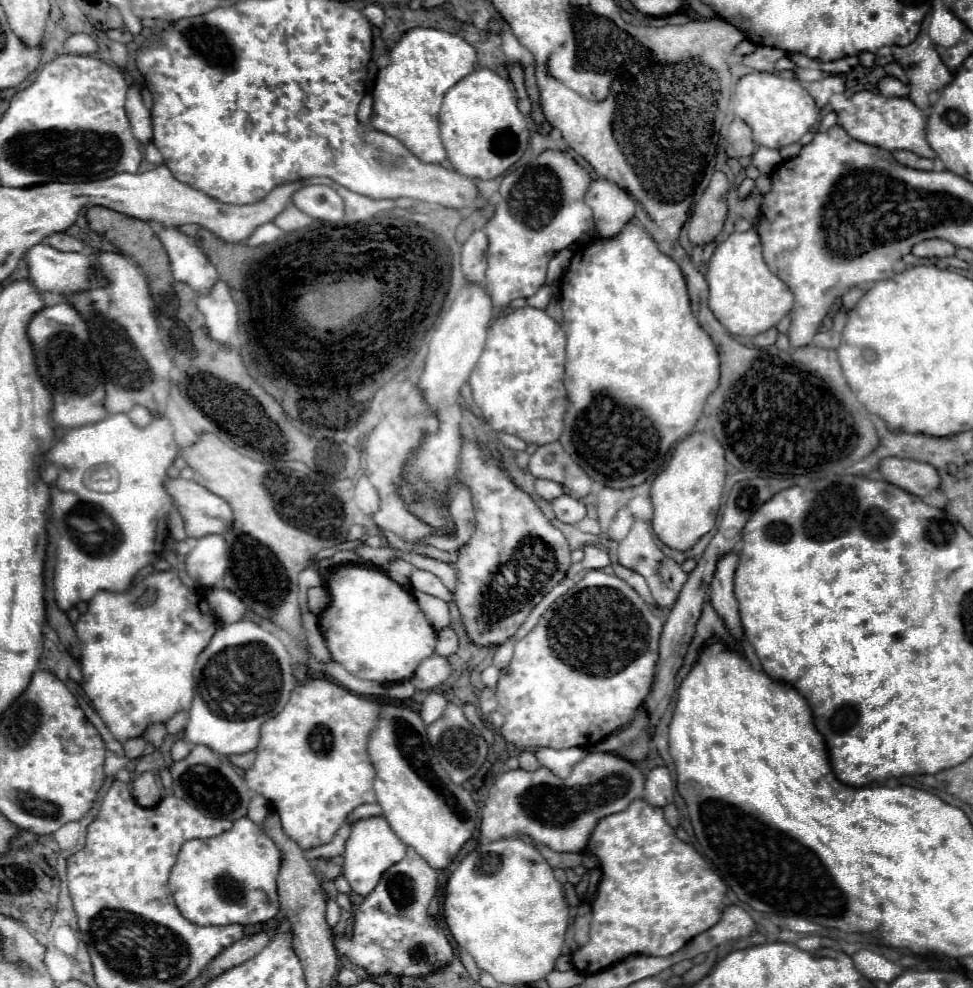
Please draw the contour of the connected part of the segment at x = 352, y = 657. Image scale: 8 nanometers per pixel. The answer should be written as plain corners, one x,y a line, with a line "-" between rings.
357,563
337,565
331,577
327,579
327,591
331,595
331,603
319,615
319,627
323,631
331,659
341,663
351,675
375,683
403,681
415,673
415,669
423,659
435,653
437,643
435,629
429,625
425,613
415,603
415,597
405,587
395,583
385,571

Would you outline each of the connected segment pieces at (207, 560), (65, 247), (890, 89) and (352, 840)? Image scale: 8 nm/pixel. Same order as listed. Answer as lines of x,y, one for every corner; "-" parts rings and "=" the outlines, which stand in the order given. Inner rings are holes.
207,535
197,541
185,559
187,575
201,587
215,587
223,579
229,565
229,553
221,535
=
53,233
51,237
45,239
45,243
49,243
59,251
83,251
83,243
67,233
=
883,77
877,87
879,87
879,93
885,97
907,97
909,95
909,87
903,85
895,77
=
367,817
359,819
351,825
351,835
345,845
343,853
343,875
349,881
351,889
359,895
369,895
375,885
379,883
381,875
395,863
399,863
407,853
407,845
397,837
397,833
391,829
385,817

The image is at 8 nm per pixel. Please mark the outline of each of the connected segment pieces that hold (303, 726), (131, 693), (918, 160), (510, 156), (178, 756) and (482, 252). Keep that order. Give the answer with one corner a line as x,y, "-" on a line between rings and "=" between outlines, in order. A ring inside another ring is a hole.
311,679
309,683
297,685
283,711
271,721
263,723
261,739
257,745
257,757
251,769
245,771
247,787
265,797
281,817
283,831
299,843
301,849
311,849
329,843
335,831
345,823
345,817
363,803
375,803
373,779
375,769
367,757
367,735
375,727
379,705
363,699
347,689
341,689
329,679
-
347,703
357,703
357,717
347,713
=
153,571
139,585
129,587
123,593
99,591
91,601
89,609
77,619
75,633
81,643
81,689
93,703
95,711
101,715
109,731
119,737
119,743
143,735
151,723
167,723
175,713
187,711
193,697
193,667
197,655
207,647
207,641
215,635
217,619
207,607
201,609
201,595
187,589
177,573
173,571
-
153,589
157,601
149,607
135,607
137,591
=
893,151
893,157
901,165
907,165
907,167
913,167
913,169
923,169
923,171
931,171
933,169
933,159
919,157
919,155
911,153
911,151
=
475,63
475,71
471,75
463,77
445,93
439,123
447,159
455,171
471,179
493,179
503,175
521,159
529,143
529,129
517,109
513,89
495,71
478,63
=
177,741
175,745
173,745
173,749
171,749
171,757
173,757
173,761
181,761
183,757
187,757
187,753
191,751
191,743
187,743
187,741
=
483,229
477,231
473,239
467,239
461,247
461,265
463,273
469,281
481,283
485,279
487,269
487,235

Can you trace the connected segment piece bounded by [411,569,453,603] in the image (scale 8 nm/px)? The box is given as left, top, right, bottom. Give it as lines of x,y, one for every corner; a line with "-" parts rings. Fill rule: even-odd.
415,569
413,575
411,575
411,585
413,585
413,589
429,593
429,595
435,595
435,597
447,601
447,603
453,601
453,593
443,585
443,581
437,575
433,575
429,571

